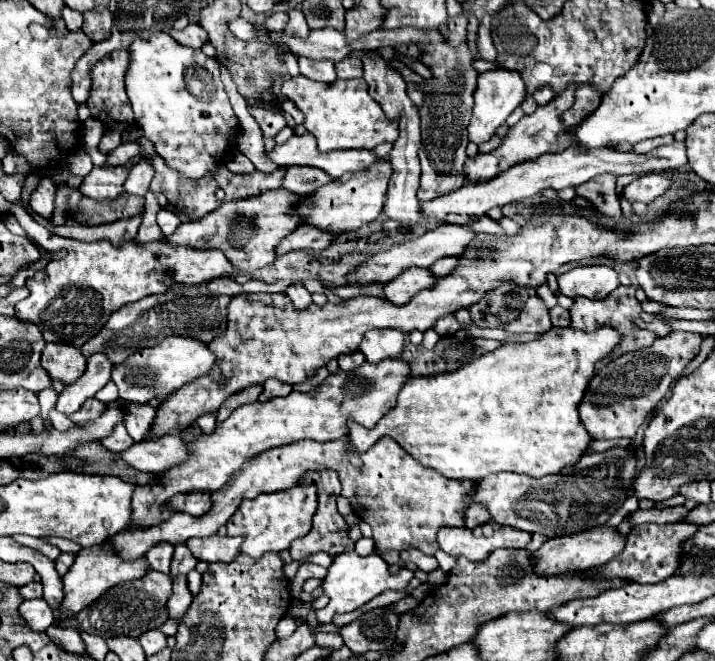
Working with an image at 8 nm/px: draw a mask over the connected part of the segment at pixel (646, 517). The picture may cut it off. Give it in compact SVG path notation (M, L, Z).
M686 501L684 505L672 507L672 509L648 509L642 511L638 509L636 513L632 513L632 525L642 525L642 523L678 523L680 517L684 517L684 513L690 513L698 503L696 501Z

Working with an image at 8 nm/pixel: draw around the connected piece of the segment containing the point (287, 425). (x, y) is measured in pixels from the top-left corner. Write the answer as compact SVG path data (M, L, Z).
M384 359L378 363L366 361L352 373L330 373L324 383L306 393L292 391L290 395L274 397L264 405L258 401L252 405L242 405L240 409L232 411L226 421L216 423L214 433L202 433L198 439L188 441L188 461L184 461L184 465L176 465L176 469L168 469L168 473L154 475L160 477L160 485L136 485L136 491L132 495L132 527L128 529L144 529L166 521L174 511L164 507L176 493L218 491L228 483L236 469L240 469L248 459L260 455L262 451L282 447L300 439L340 439L348 435L348 421L372 429L388 413L388 409L396 405L396 395L408 379L410 365L404 359Z

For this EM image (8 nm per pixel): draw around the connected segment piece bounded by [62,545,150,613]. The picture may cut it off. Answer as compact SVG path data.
M100 545L82 549L76 555L76 561L70 567L70 571L62 577L64 593L66 593L62 607L78 613L84 607L88 607L92 601L96 601L102 593L106 593L110 587L114 587L118 583L126 583L126 581L136 581L136 579L144 577L144 573L148 573L148 569L150 569L150 565L148 565L148 561L144 561L144 557L140 557L140 561L120 561L120 557L116 557L116 553L104 553L104 549L100 549Z

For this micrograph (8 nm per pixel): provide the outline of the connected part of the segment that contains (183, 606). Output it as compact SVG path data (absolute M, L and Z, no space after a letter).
M174 577L174 589L168 599L170 617L182 617L188 611L190 603L192 603L192 593L188 591L186 577Z

